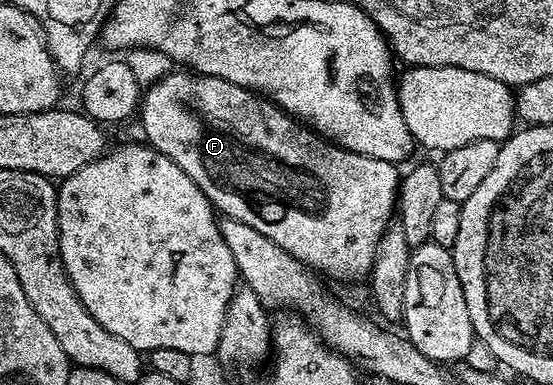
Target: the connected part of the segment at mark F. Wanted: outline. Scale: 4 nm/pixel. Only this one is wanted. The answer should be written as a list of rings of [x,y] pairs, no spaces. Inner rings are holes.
[[[174,69],[162,79],[145,88],[140,100],[141,115],[142,131],[146,134],[145,142],[149,146],[155,147],[160,153],[167,155],[172,161],[176,161],[176,165],[180,165],[180,169],[184,169],[184,173],[188,173],[188,177],[192,177],[192,181],[196,181],[198,188],[209,197],[211,203],[225,218],[244,221],[244,225],[252,225],[252,229],[264,233],[264,237],[276,241],[276,245],[280,245],[280,249],[292,253],[292,257],[296,257],[315,272],[323,271],[324,274],[331,275],[334,279],[365,280],[369,276],[376,245],[380,245],[380,237],[386,232],[386,228],[391,226],[396,215],[400,171],[395,164],[337,147],[329,139],[323,139],[321,135],[311,131],[294,116],[287,115],[282,108],[277,107],[269,99],[249,91],[247,87],[232,85],[220,77],[191,73],[186,69]]]

